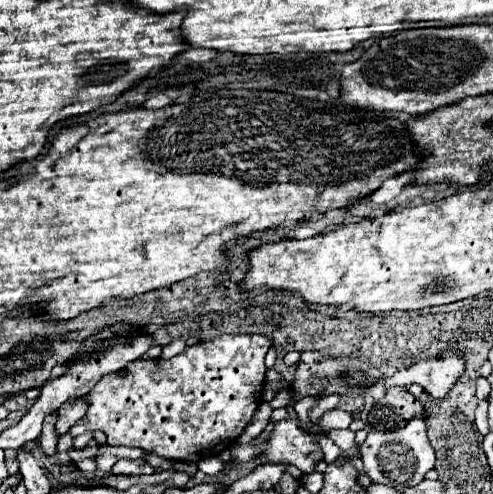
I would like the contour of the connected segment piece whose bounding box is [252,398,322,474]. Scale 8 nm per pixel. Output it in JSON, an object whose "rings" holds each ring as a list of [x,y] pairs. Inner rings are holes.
{"rings":[[[290,398],[290,404],[286,406],[288,418],[274,424],[274,430],[270,432],[268,440],[258,442],[258,438],[252,440],[256,448],[262,452],[258,454],[262,464],[294,464],[304,474],[314,472],[314,464],[322,458],[322,450],[316,444],[312,434],[306,434],[298,426],[298,416],[294,412],[294,398]]]}

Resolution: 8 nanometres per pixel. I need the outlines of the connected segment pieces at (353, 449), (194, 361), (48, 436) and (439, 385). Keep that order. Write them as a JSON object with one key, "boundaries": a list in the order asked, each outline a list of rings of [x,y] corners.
{"boundaries":[[[[332,430],[328,432],[328,438],[332,438],[334,444],[338,444],[338,448],[344,450],[348,456],[360,456],[360,446],[356,444],[352,430]]],[[[224,334],[224,336],[218,336],[216,340],[210,340],[210,342],[198,342],[194,346],[188,346],[182,354],[170,358],[170,360],[132,360],[124,370],[120,372],[112,372],[108,376],[102,376],[102,380],[94,386],[94,390],[90,394],[84,396],[88,408],[86,408],[86,416],[82,420],[78,420],[70,430],[68,434],[72,438],[80,436],[82,432],[104,432],[106,438],[108,438],[108,444],[110,446],[136,446],[140,450],[144,450],[146,454],[156,454],[160,458],[168,458],[168,460],[188,460],[188,462],[200,462],[200,460],[206,460],[206,458],[212,458],[212,456],[218,456],[222,454],[240,434],[242,430],[246,428],[246,424],[250,422],[252,414],[256,412],[256,408],[260,406],[262,402],[262,390],[264,390],[264,374],[266,374],[266,366],[264,366],[264,356],[270,348],[270,340],[266,340],[266,336],[260,336],[260,334]]],[[[52,412],[44,418],[44,428],[40,434],[40,448],[44,450],[46,456],[54,456],[56,454],[56,442],[58,442],[58,432],[56,432],[56,420],[58,420],[58,412]]],[[[454,350],[454,352],[444,352],[440,358],[420,360],[410,368],[400,370],[402,378],[400,384],[402,386],[420,384],[434,398],[444,398],[452,388],[452,384],[460,378],[460,372],[464,372],[464,360]]]]}

